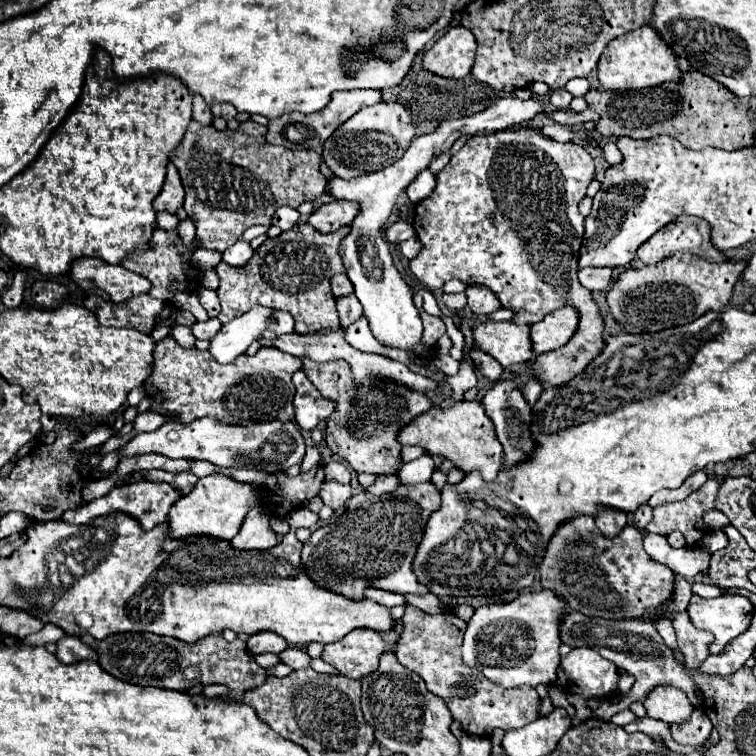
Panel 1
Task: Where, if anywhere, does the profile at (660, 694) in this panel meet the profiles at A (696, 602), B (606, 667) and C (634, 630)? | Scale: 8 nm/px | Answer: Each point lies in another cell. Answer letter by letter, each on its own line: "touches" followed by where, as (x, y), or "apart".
A: apart
B: apart
C: touches (675, 687)

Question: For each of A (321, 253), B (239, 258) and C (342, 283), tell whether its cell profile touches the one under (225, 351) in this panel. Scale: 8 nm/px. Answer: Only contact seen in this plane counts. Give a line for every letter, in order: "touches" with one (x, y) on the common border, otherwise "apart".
A: touches (266, 308)
B: apart
C: apart

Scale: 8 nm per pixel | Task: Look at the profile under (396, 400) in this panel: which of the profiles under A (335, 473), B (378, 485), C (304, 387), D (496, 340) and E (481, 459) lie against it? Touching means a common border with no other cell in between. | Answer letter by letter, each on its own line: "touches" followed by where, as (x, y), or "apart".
A: touches (340, 459)
B: touches (385, 474)
C: touches (320, 392)
D: apart
E: touches (408, 423)

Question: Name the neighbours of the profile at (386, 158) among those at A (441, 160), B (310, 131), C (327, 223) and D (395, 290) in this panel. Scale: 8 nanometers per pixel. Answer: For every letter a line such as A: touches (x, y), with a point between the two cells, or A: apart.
A: apart
B: touches (345, 121)
C: apart
D: touches (378, 169)

